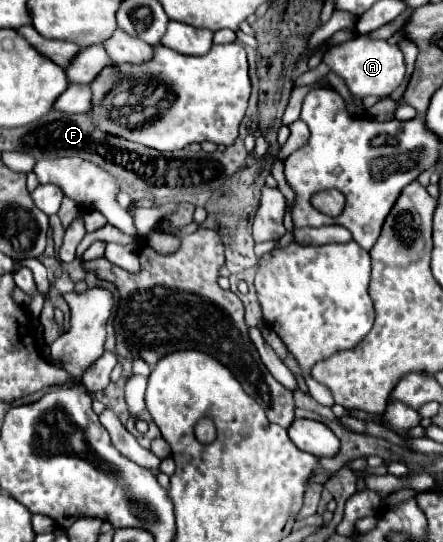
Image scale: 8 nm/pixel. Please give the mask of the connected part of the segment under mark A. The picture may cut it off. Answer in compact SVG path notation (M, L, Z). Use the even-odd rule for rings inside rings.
M356 34L352 40L330 46L324 52L322 62L330 68L330 72L346 82L348 90L356 98L388 96L402 84L406 74L406 62L400 46L390 44L388 40L372 40L368 34Z

